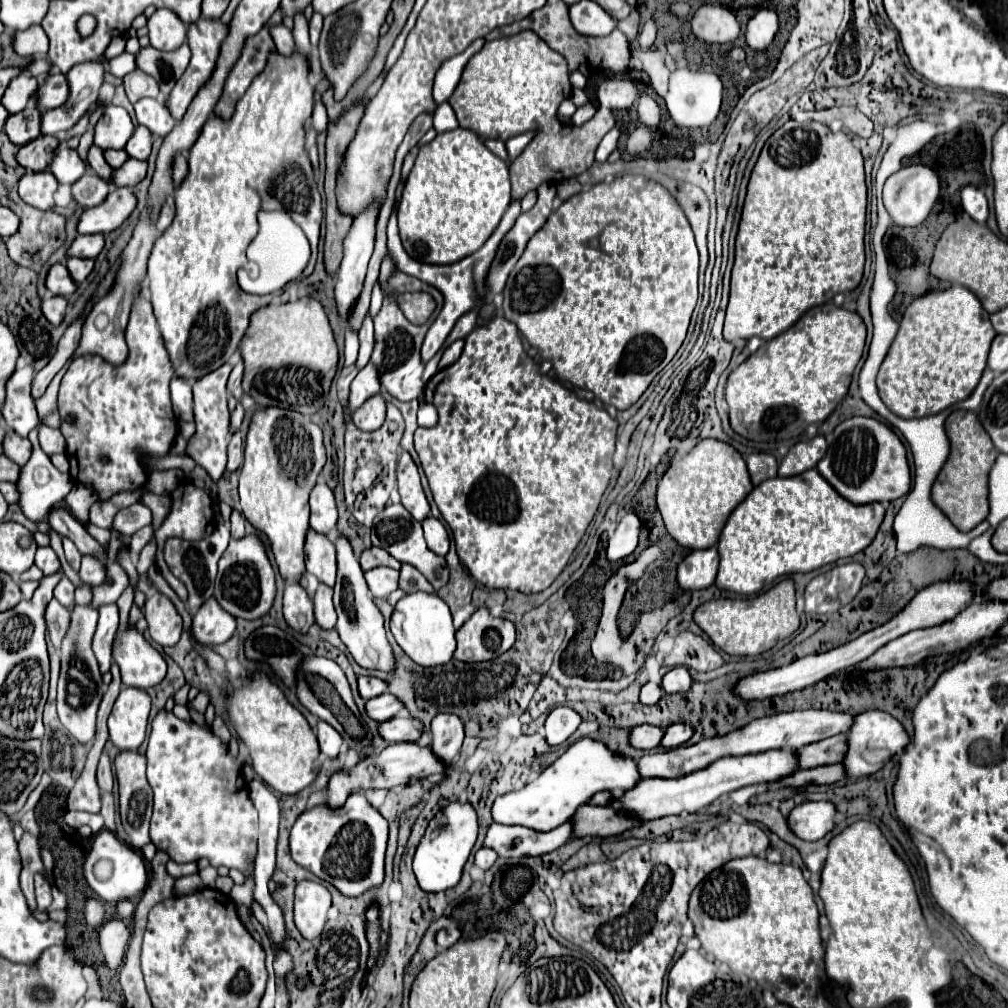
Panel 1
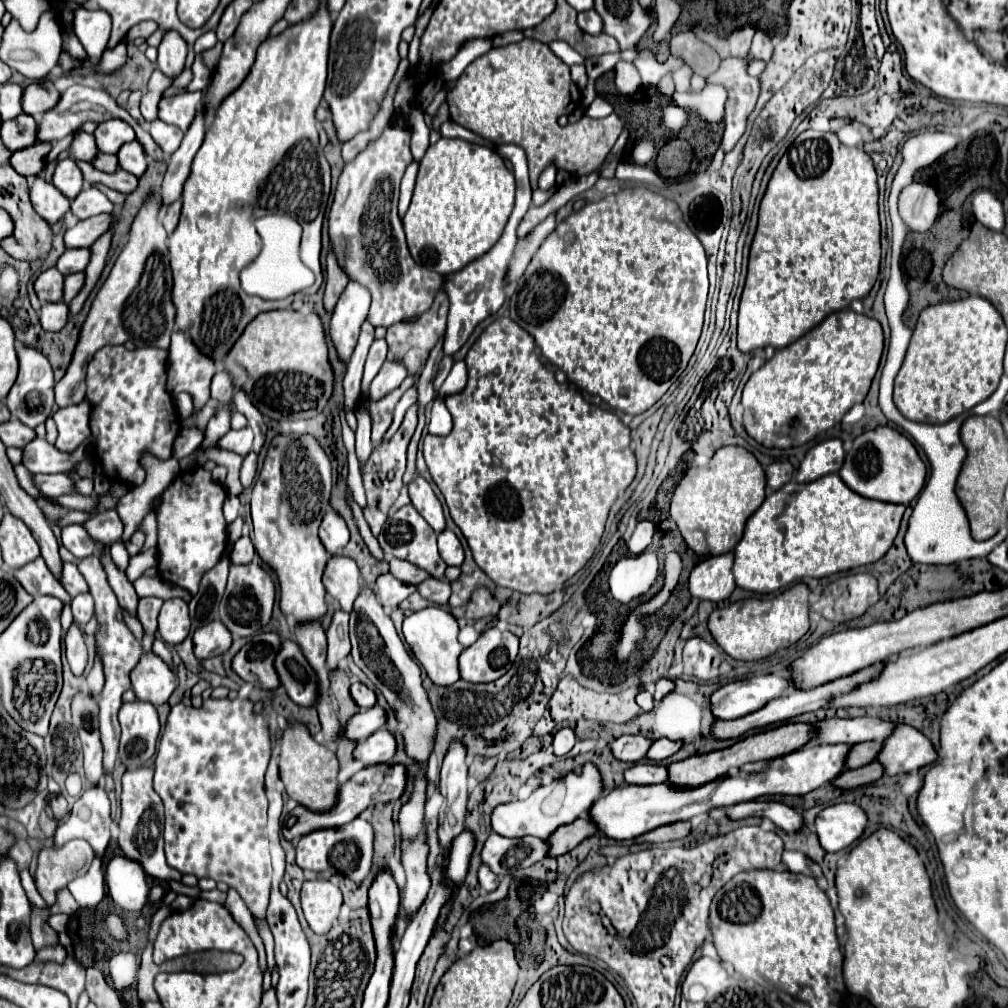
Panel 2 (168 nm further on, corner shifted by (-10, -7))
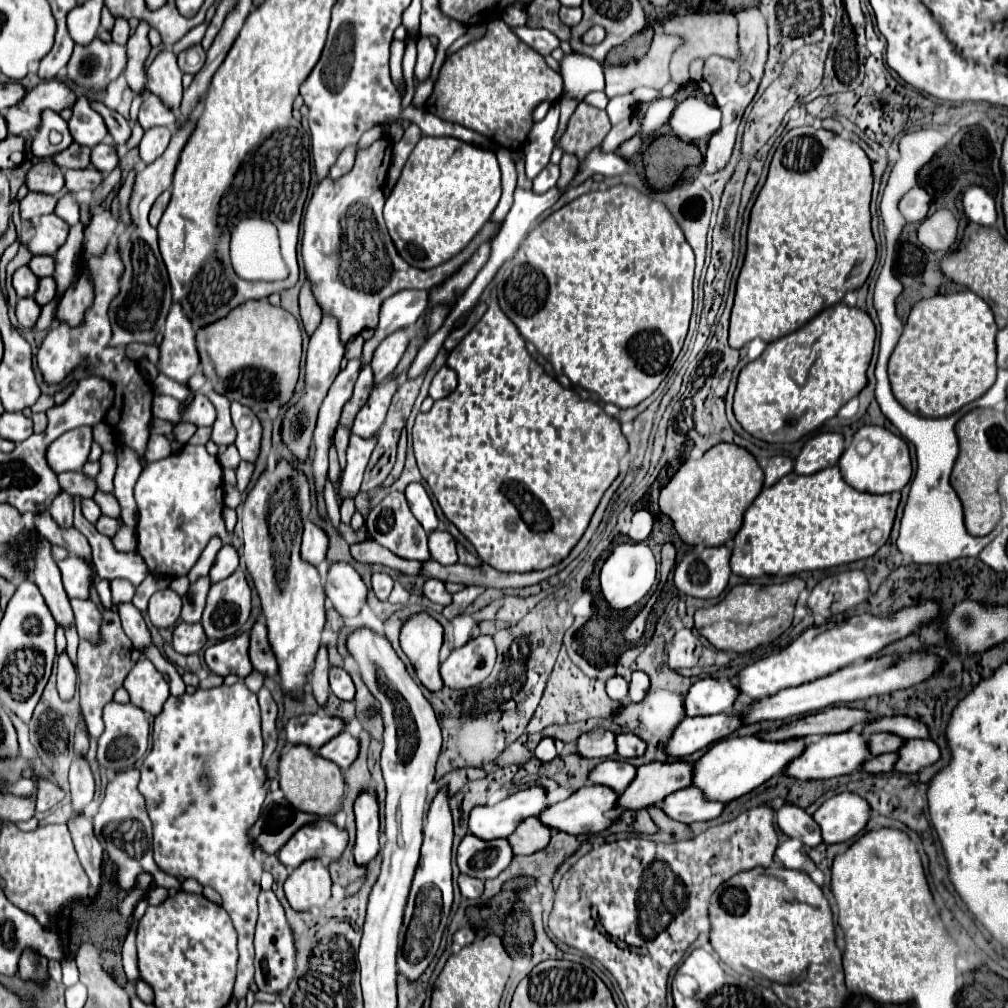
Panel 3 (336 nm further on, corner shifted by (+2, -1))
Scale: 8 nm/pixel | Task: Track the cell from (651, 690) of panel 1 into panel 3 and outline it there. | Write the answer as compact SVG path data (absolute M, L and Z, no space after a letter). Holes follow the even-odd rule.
M614 676L606 682L606 692L614 700L624 700L628 698L628 682L622 676Z

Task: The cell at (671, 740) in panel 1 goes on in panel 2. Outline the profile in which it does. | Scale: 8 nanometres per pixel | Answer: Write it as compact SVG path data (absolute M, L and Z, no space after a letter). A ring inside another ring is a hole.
M658 738L650 744L648 752L646 752L646 758L648 760L654 760L654 762L662 762L666 758L670 758L676 750L680 750L680 744L678 742L672 742L668 738Z

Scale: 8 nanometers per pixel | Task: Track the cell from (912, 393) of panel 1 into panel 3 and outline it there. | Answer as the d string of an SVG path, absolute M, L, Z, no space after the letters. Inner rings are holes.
M970 290L950 296L932 296L914 304L904 332L890 356L888 378L894 398L912 414L920 416L950 416L964 404L980 398L996 380L996 336L998 328L990 306Z

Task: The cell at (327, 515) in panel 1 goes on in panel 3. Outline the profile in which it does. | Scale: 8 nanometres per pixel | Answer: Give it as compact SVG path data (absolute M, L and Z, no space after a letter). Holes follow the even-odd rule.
M312 520L304 524L304 538L302 538L302 558L310 564L318 566L328 552L328 534L316 526Z

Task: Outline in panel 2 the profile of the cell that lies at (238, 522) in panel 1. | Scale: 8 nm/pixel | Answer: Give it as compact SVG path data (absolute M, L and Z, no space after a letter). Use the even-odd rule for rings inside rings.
M244 534L238 542L234 542L230 562L240 566L240 564L250 564L252 558L254 558L254 546L252 546L252 540L248 538L248 534Z

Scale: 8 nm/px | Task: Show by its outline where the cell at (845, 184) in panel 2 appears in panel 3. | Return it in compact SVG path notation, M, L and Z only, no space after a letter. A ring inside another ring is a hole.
M800 126L800 128L792 128L790 132L786 132L786 136L782 138L780 146L774 152L774 158L772 158L770 170L768 170L768 178L766 178L766 182L764 182L764 186L762 186L762 190L760 190L760 194L752 206L752 212L750 212L746 258L744 258L744 266L742 266L738 282L736 282L736 298L734 298L734 308L732 308L732 316L730 316L730 346L732 348L742 348L746 342L750 342L754 338L762 338L764 342L778 340L778 338L802 328L808 320L812 320L824 308L838 304L846 292L858 290L866 282L877 257L876 242L874 242L872 230L870 230L870 194L872 194L870 160L858 144L844 140L842 136L828 132L824 128L816 130L812 126Z

